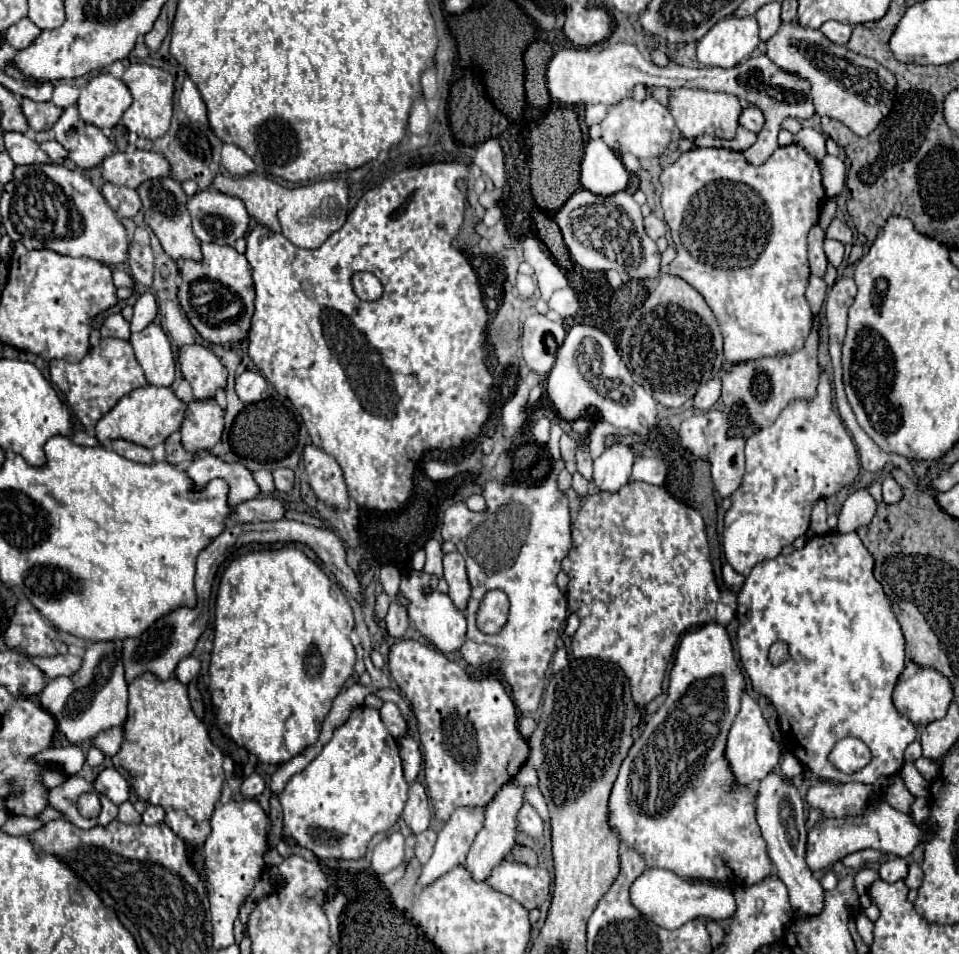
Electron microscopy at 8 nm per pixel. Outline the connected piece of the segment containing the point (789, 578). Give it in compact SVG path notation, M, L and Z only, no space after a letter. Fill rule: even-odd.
M827 532L809 538L801 550L793 550L789 556L779 554L773 560L755 564L737 594L739 660L753 688L775 704L787 750L819 778L843 784L875 784L883 776L897 774L903 768L905 748L917 738L915 724L903 718L891 702L895 682L905 666L905 640L889 598L873 576L873 566L871 552L855 532ZM779 638L789 644L791 658L785 664L773 666L767 660L767 652ZM847 736L861 738L873 754L873 760L853 774L845 774L829 762L829 752L835 742Z

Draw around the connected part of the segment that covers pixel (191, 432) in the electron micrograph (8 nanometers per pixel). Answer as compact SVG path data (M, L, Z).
M215 400L191 402L181 426L183 448L191 454L211 452L211 448L221 440L223 426L223 410Z

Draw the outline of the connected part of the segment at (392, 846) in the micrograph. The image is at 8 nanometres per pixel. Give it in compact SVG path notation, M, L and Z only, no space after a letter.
M393 832L375 846L371 858L371 870L377 876L383 876L393 868L397 868L403 862L403 856L405 856L405 838L401 832Z

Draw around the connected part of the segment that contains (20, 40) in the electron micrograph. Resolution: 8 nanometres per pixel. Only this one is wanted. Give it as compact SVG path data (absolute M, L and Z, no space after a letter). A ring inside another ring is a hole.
M23 18L23 20L15 22L15 24L7 30L5 40L7 40L13 48L21 50L21 48L27 48L29 44L33 44L33 40L35 40L39 34L41 34L41 28L37 28L29 18Z

